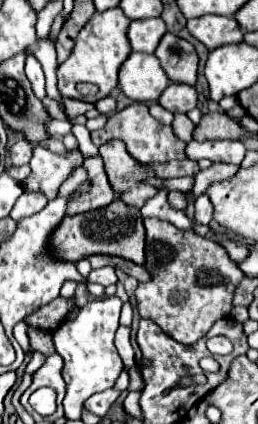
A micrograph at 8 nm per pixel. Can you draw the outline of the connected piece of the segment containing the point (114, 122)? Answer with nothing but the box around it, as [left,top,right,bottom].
[91,103,187,163]

